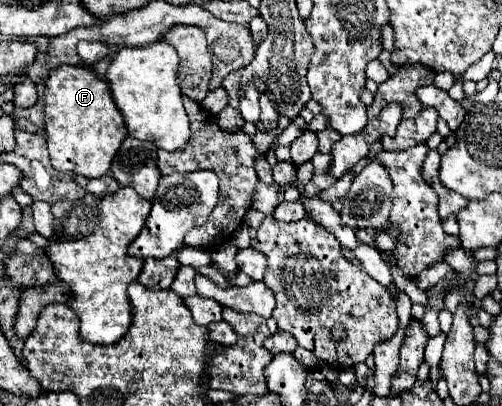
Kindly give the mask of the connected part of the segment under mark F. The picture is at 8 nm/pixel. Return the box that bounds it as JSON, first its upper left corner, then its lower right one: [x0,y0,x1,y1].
[45,65,127,177]

